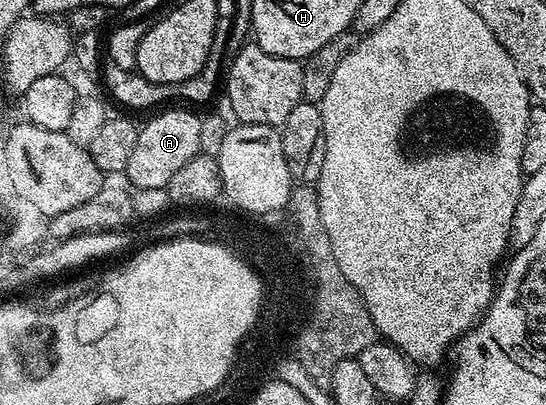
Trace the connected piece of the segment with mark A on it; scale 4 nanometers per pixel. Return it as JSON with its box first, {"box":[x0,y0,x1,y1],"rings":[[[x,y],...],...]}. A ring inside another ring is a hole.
{"box":[123,107,204,190],"rings":[[[176,107],[180,109],[168,109],[165,108],[163,111],[165,113],[160,113],[157,115],[157,117],[152,117],[149,119],[148,122],[145,123],[145,125],[141,124],[138,128],[138,143],[134,143],[134,151],[130,154],[130,161],[126,163],[126,167],[124,168],[123,176],[125,178],[128,177],[127,184],[131,186],[133,190],[137,190],[140,188],[168,188],[168,184],[170,183],[170,179],[175,175],[175,173],[180,170],[186,163],[190,163],[190,159],[194,159],[196,157],[196,154],[201,152],[201,146],[200,141],[203,138],[204,133],[204,125],[202,124],[201,118],[198,119],[195,117],[194,114],[191,113],[193,110],[188,107]]]}

